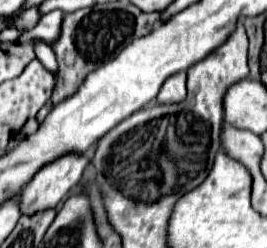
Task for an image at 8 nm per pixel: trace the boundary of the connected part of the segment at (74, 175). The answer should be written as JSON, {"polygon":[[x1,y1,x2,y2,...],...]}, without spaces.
{"polygon":[[70,153,70,157,58,157,58,161,44,165,34,175,34,181,30,181,30,185,26,185,22,191,22,213,32,215,36,211,56,207,66,197,66,193,80,183,88,163,88,157]]}

